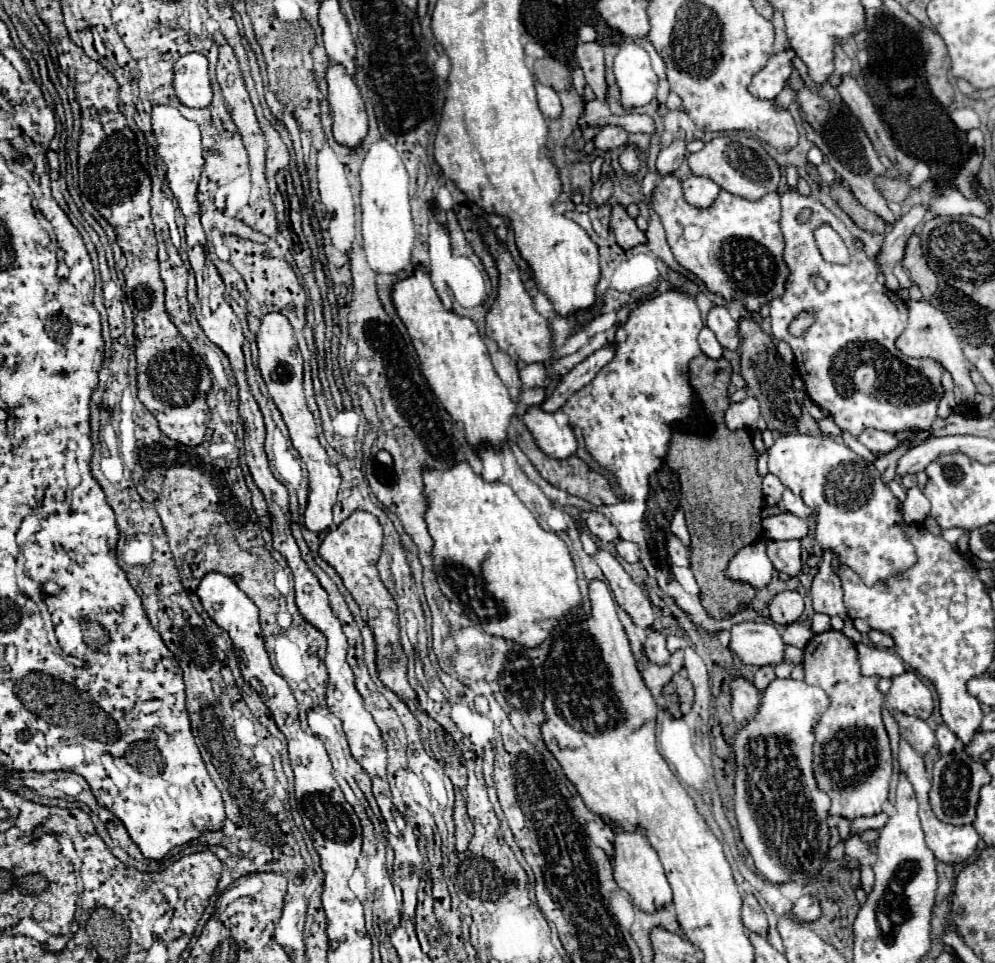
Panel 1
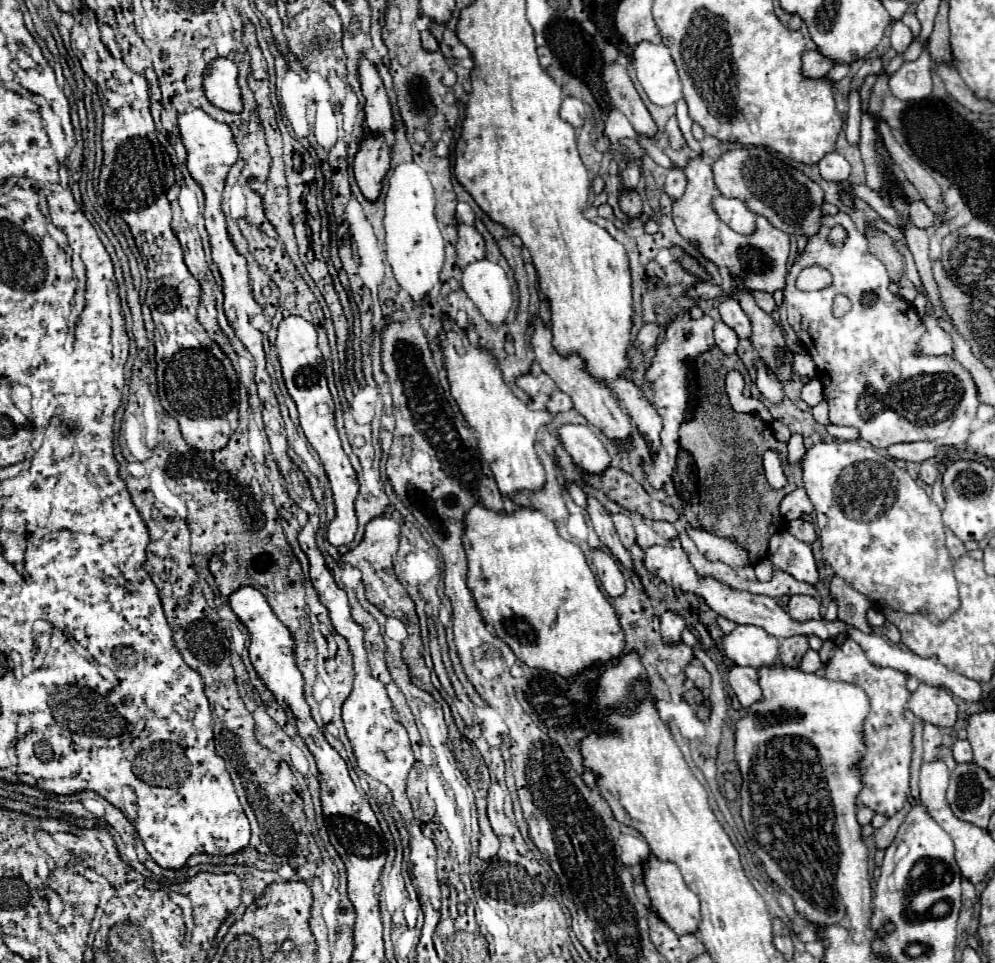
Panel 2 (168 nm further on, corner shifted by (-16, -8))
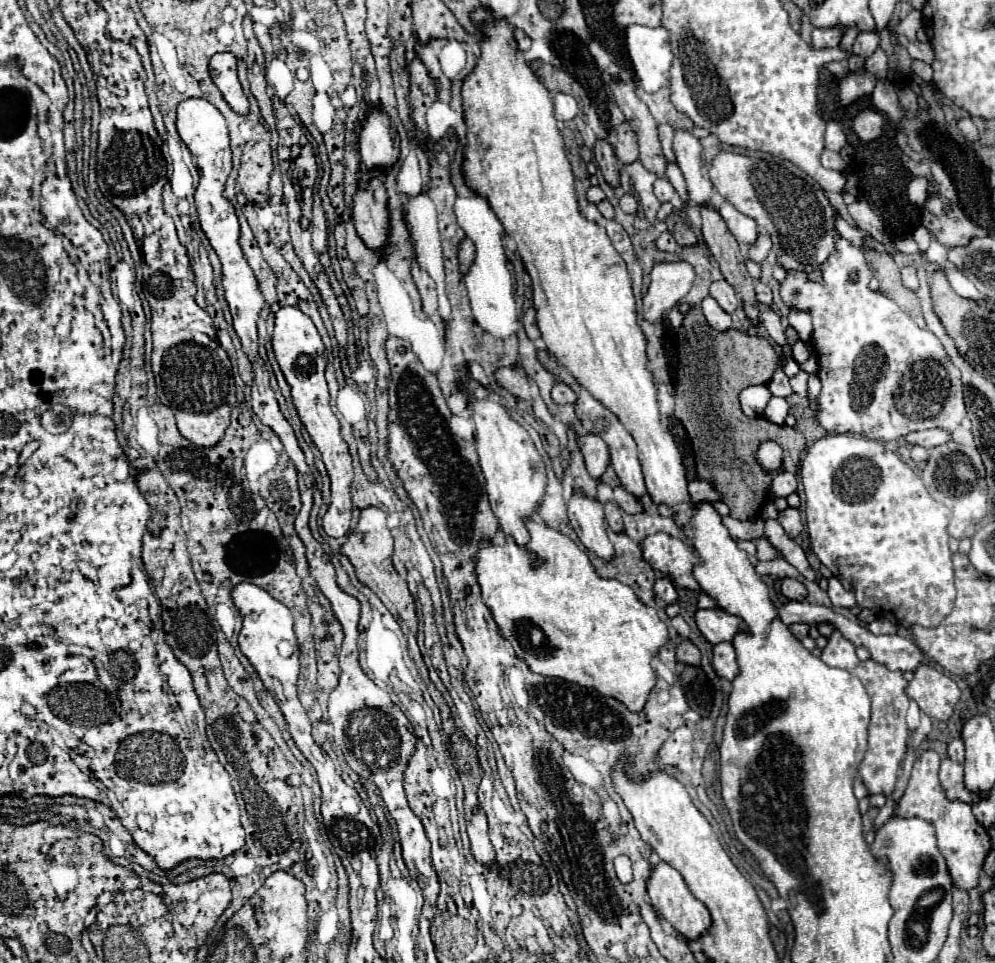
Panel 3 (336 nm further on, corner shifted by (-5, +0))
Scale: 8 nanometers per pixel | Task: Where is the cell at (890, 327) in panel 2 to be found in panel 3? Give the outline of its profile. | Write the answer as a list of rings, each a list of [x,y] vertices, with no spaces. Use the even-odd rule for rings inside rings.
[[[837,238],[837,250],[819,266],[823,282],[813,282],[807,270],[787,270],[787,278],[781,282],[779,292],[787,308],[807,312],[813,318],[811,342],[817,354],[817,376],[823,384],[819,394],[819,424],[829,434],[853,432],[877,442],[893,442],[909,432],[941,428],[949,434],[965,418],[961,374],[951,364],[939,338],[919,328],[909,314],[905,314],[891,298],[869,288],[871,270],[865,262],[863,250],[845,238]]]

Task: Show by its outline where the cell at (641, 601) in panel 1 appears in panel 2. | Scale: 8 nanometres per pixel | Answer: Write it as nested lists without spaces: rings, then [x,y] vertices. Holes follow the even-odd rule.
[[[586,496],[586,500],[588,500],[588,506],[586,506],[588,516],[590,516],[590,520],[594,524],[594,530],[600,536],[602,544],[622,562],[624,568],[632,570],[634,568],[632,558],[630,558],[628,550],[622,546],[622,542],[620,542],[620,538],[616,534],[616,528],[612,524],[612,516],[606,512],[606,508],[594,496]]]

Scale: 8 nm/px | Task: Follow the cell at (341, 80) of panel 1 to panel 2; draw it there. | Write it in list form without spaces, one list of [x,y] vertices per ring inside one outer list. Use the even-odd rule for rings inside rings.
[[[380,138],[362,140],[360,150],[354,158],[354,174],[356,182],[366,200],[376,202],[382,190],[382,180],[390,168],[390,146]]]

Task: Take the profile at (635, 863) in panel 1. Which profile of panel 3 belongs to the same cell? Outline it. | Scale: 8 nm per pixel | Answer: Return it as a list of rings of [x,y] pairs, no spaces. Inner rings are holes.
[[[659,862],[657,866],[653,866],[649,880],[647,880],[647,892],[651,898],[651,904],[655,908],[655,912],[659,912],[661,916],[665,916],[665,920],[687,940],[697,940],[711,924],[709,918],[709,910],[689,892],[683,876],[669,866],[667,862]]]

